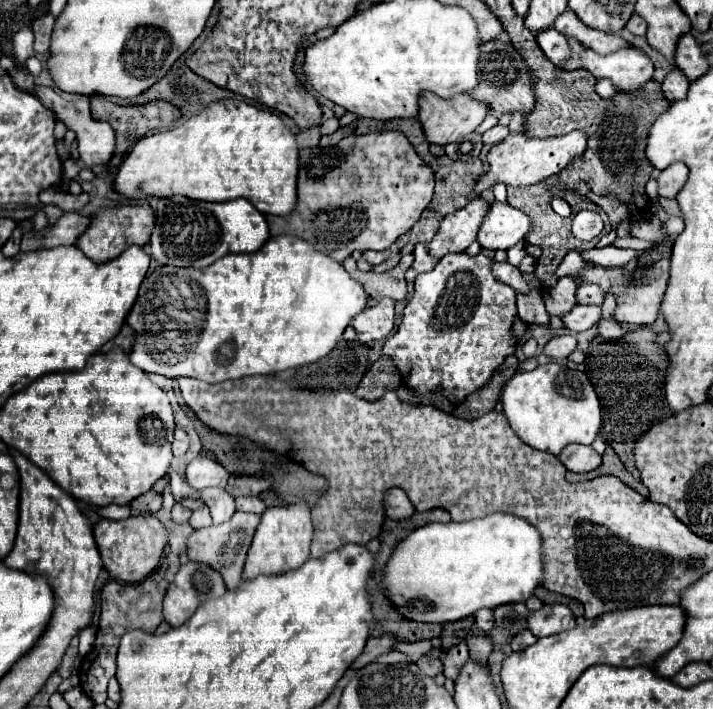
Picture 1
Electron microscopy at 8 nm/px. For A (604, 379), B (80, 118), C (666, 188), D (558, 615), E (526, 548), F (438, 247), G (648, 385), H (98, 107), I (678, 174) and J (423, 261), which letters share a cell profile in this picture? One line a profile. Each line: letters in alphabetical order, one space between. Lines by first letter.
A G
B
C I
D
E
F
H
J

